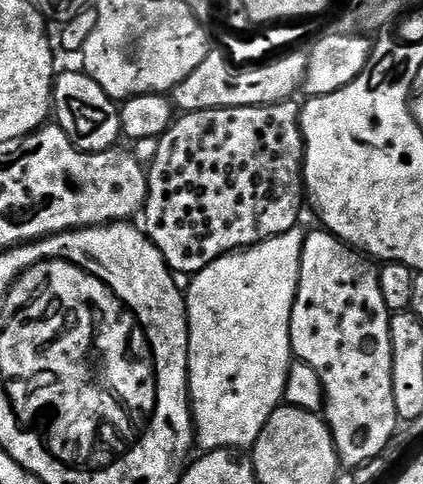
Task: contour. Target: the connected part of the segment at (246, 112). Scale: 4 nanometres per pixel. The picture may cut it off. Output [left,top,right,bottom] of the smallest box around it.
[142,101,306,276]

